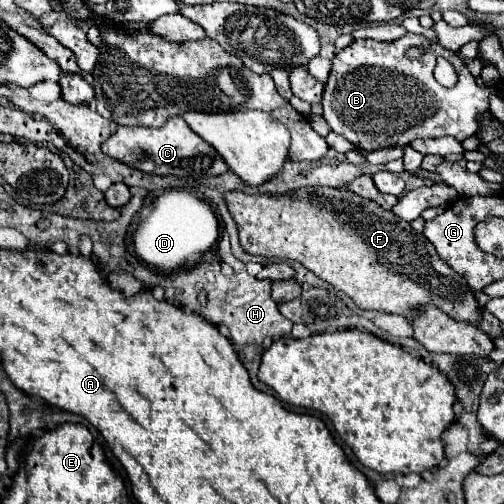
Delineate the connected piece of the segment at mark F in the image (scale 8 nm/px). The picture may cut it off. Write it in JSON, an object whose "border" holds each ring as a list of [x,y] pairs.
{"border":[[[302,186],[300,190],[288,194],[244,194],[240,190],[232,190],[224,192],[224,198],[238,226],[240,246],[248,254],[296,260],[336,290],[346,292],[354,304],[364,310],[392,312],[412,318],[412,308],[420,304],[434,304],[454,320],[480,320],[480,308],[466,280],[444,264],[440,256],[436,256],[436,250],[428,238],[414,232],[412,226],[406,220],[400,220],[392,210],[384,210],[380,204],[356,196],[348,188]]]}

